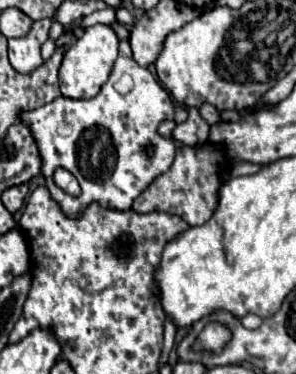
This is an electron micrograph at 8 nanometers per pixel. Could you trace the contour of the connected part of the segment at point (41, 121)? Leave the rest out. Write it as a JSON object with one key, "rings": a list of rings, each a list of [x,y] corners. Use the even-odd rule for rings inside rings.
{"rings":[[[121,40],[113,72],[93,100],[71,100],[59,96],[31,112],[31,132],[39,144],[43,176],[53,200],[61,204],[67,216],[79,216],[89,202],[99,202],[101,206],[115,210],[129,210],[133,200],[159,174],[171,168],[175,144],[171,138],[163,138],[157,128],[163,120],[171,120],[173,114],[175,106],[167,90],[147,68],[133,60],[129,42]],[[57,168],[65,168],[77,178],[81,196],[69,196],[53,182]]]}

